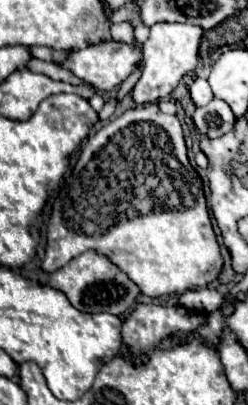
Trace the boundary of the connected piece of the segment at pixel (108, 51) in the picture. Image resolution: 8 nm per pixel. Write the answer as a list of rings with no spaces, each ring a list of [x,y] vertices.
[[[108,39],[100,45],[90,45],[88,49],[70,51],[68,57],[60,63],[60,67],[72,71],[78,79],[82,79],[84,83],[88,83],[90,87],[94,87],[98,91],[112,91],[112,89],[120,87],[122,81],[134,71],[136,65],[142,65],[142,51],[136,49],[134,45],[116,43],[112,39]]]

